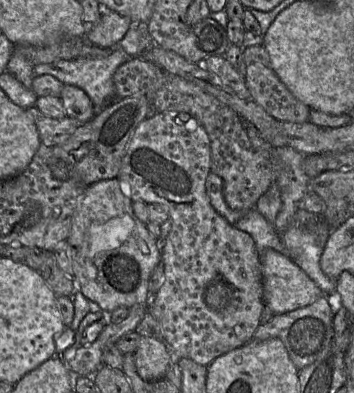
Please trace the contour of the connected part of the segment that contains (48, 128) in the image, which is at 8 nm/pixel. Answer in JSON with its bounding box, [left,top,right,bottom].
[26,105,82,147]

